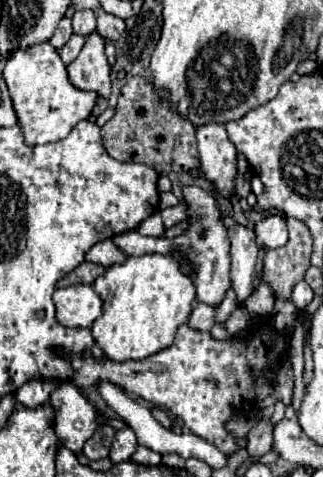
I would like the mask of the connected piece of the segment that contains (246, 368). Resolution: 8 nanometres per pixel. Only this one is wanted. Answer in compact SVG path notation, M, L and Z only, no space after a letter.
M187 324L177 330L173 346L137 362L113 362L109 358L97 360L89 354L75 356L69 354L71 364L75 368L73 384L79 388L87 388L97 384L99 380L113 382L123 390L155 404L167 408L173 416L181 418L185 426L215 444L223 454L231 456L237 450L237 442L227 434L225 422L237 412L253 412L255 408L255 390L253 378L263 374L265 378L275 378L275 368L279 356L285 356L287 342L285 338L275 338L269 326L263 326L257 334L245 340L213 340L209 332L199 332L189 328Z

